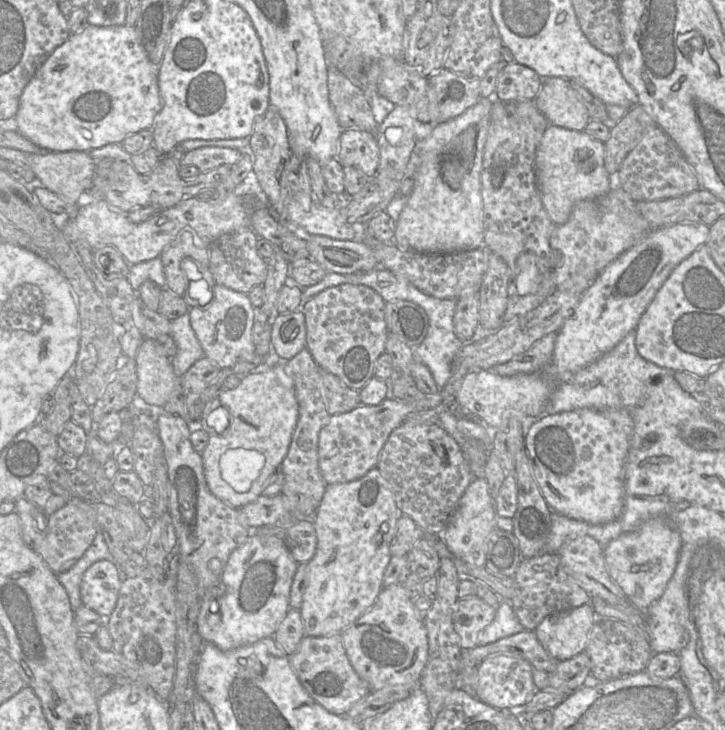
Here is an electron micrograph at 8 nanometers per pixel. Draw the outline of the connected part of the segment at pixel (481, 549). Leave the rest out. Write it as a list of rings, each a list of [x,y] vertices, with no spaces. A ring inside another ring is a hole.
[[[484,477],[474,478],[443,530],[442,540],[454,557],[475,567],[485,567],[489,537],[497,527],[497,518],[494,498],[489,492],[488,483]]]

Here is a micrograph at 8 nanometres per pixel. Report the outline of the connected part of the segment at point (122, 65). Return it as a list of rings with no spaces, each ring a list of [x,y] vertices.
[[[88,24],[58,46],[25,86],[14,118],[16,131],[51,152],[89,152],[110,143],[122,143],[127,136],[154,125],[162,109],[158,76],[159,65],[147,56],[134,27]]]

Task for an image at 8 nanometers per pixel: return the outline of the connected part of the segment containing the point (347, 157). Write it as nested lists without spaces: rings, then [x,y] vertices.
[[[356,128],[344,129],[336,158],[343,167],[355,167],[371,179],[377,173],[380,160],[376,135]]]

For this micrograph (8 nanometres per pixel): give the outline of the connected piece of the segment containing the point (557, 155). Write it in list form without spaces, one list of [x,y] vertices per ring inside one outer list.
[[[549,125],[544,132],[535,158],[538,192],[545,211],[554,225],[566,223],[574,205],[583,199],[594,199],[606,194],[615,184],[605,169],[605,144],[591,138],[585,131],[575,131]]]

